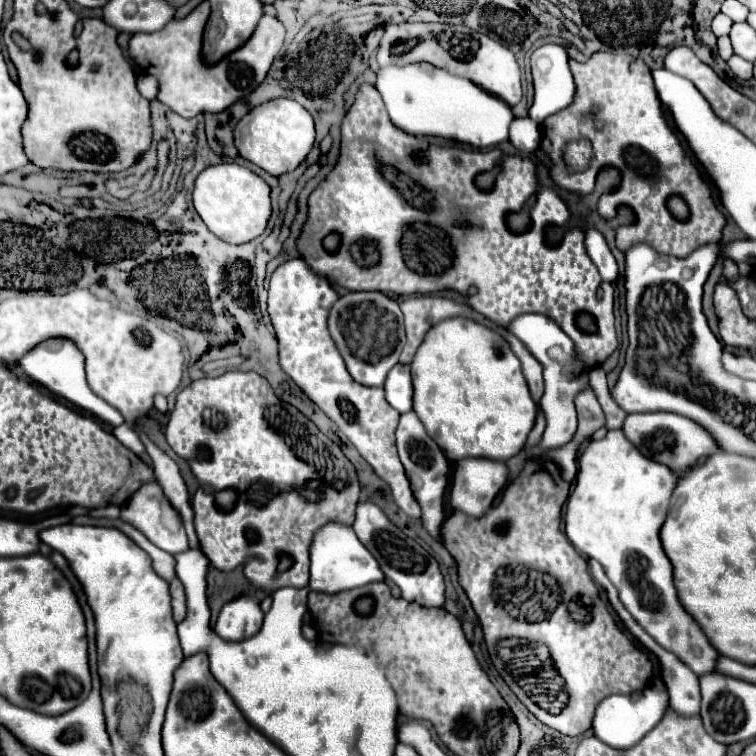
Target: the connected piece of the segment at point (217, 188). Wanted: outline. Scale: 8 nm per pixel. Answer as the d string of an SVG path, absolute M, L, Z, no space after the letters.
M215 164L205 168L197 180L193 190L193 206L207 228L221 240L229 244L243 244L263 234L267 220L271 216L271 188L245 166L239 164Z

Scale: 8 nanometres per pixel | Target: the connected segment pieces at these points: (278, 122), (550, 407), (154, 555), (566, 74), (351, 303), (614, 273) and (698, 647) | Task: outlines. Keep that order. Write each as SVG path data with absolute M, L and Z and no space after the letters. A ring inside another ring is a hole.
M275 98L251 108L237 122L233 136L239 156L257 164L261 170L279 176L295 170L305 160L315 142L315 128L311 114L301 104L289 98Z
M521 314L517 316L511 324L509 324L509 330L525 344L525 348L543 364L545 372L543 372L543 378L545 378L545 394L539 402L541 410L545 412L545 418L547 418L547 428L545 428L545 434L543 434L543 440L533 448L533 450L525 450L517 456L513 456L507 464L509 464L509 478L513 480L517 476L517 472L521 472L523 468L523 462L525 462L525 454L527 456L539 456L541 452L549 450L549 448L559 448L563 444L567 444L578 426L577 412L575 412L575 396L579 392L583 392L585 388L589 388L589 370L585 366L583 360L579 360L577 352L575 352L575 346L573 346L573 340L561 332L561 328L549 320L547 316L543 314Z
M125 530L125 534L129 534L129 538L131 538L135 544L139 544L139 546L151 556L153 568L155 568L155 572L157 572L161 578L165 578L167 582L171 582L171 580L177 578L177 572L175 572L175 558L173 558L169 552L165 552L165 550L157 548L155 544L151 544L151 540L147 540L147 536L145 536L143 532Z
M543 44L531 54L535 100L533 100L533 106L529 108L529 118L535 120L537 124L541 124L541 120L545 120L547 116L563 110L565 106L569 106L573 102L575 84L573 84L573 76L571 76L567 60L569 60L567 52L559 44Z
M347 292L331 308L329 334L345 360L355 382L363 386L383 386L387 372L399 362L399 354L407 342L403 312L397 300L383 292Z
M587 228L585 230L585 246L587 246L587 254L593 260L593 264L599 268L599 274L605 282L615 282L619 278L619 268L617 262L603 238L601 232L597 232L595 228Z
M609 430L603 440L591 440L585 452L579 458L579 474L577 486L567 500L565 508L565 532L569 542L585 556L595 558L607 572L609 580L617 584L621 592L621 602L631 612L631 616L641 624L641 628L657 640L665 650L677 654L695 674L703 676L715 670L715 662L719 652L709 644L707 636L701 632L697 622L683 610L677 600L677 592L673 586L673 566L663 552L659 530L667 516L667 506L671 500L671 492L675 488L677 476L663 464L657 464L645 456L625 438L623 430ZM679 608L677 620L669 618L669 610Z

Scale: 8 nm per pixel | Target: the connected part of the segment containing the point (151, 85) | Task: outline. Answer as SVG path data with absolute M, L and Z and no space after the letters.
M149 74L139 76L139 80L137 80L137 88L139 88L141 96L147 98L147 100L153 100L153 98L157 96L157 80L155 80L153 76L149 76Z

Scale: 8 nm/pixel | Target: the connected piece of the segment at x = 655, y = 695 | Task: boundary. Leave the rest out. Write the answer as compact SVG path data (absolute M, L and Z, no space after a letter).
M663 680L655 682L653 686L649 686L645 690L633 692L631 696L615 694L615 696L605 698L599 704L599 708L595 712L595 720L593 720L593 732L601 742L605 742L613 748L619 748L619 750L633 748L635 744L639 744L643 740L643 736L647 732L651 732L661 722L667 708L669 708L669 692L667 692L667 686L663 684Z

